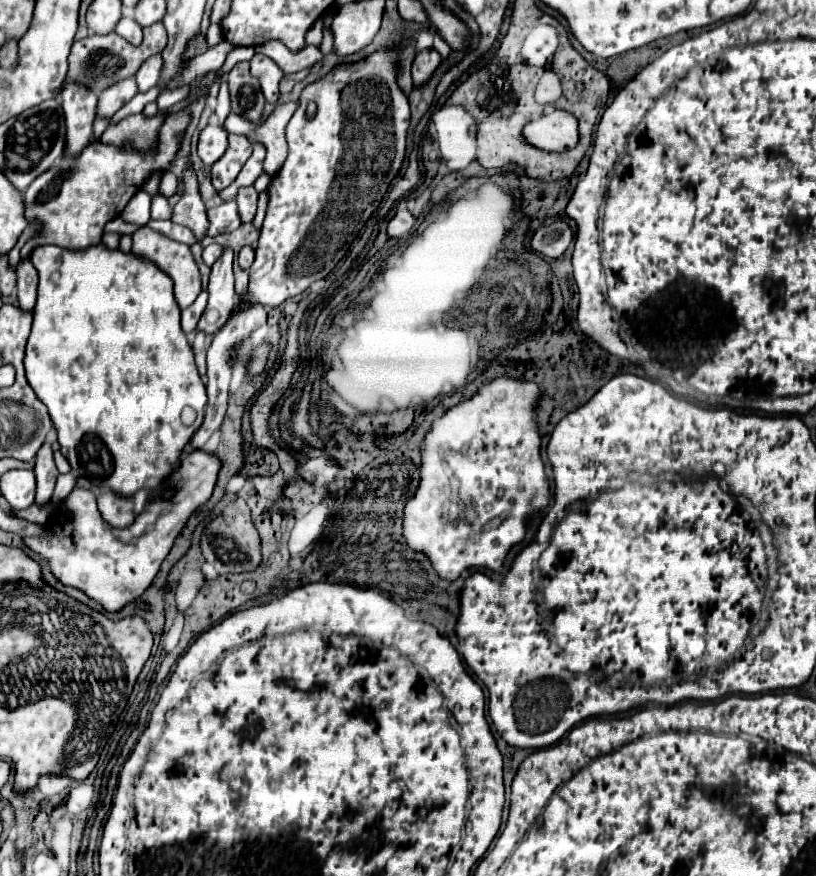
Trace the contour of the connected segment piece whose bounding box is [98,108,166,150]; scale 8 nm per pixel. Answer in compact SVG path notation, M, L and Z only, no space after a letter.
M166 108L160 110L160 114L154 118L146 118L142 112L130 114L126 118L122 118L118 124L110 124L98 140L104 144L116 144L116 146L130 140L132 146L136 146L140 150L148 150L148 148L156 146L158 130L160 130L164 118L166 118Z

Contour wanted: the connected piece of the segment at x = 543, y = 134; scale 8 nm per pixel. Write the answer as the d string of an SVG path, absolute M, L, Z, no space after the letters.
M548 110L522 128L526 144L544 152L564 152L578 142L578 120L564 110Z

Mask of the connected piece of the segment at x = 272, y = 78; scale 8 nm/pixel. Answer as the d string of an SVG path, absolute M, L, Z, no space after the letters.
M254 54L252 60L250 60L250 72L252 72L254 78L258 78L266 100L270 104L276 104L278 94L280 94L278 84L284 76L282 70L278 68L278 64L274 60L270 60L268 56L264 56L264 54Z

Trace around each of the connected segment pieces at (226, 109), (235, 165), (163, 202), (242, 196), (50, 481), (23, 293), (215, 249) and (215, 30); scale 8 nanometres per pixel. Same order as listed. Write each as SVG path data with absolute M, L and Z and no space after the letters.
M222 82L220 84L220 92L218 92L218 104L216 104L216 116L218 116L218 124L224 128L224 120L230 114L230 96L228 96L228 84Z
M228 134L228 150L212 166L212 186L216 190L230 186L236 180L244 162L250 158L250 154L252 154L252 144L250 144L248 138Z
M154 196L156 200L152 202L152 218L154 220L170 220L172 218L172 208L164 196Z
M238 188L236 194L236 202L238 202L238 216L244 222L252 222L254 214L256 214L256 202L258 202L258 192L255 188Z
M50 438L42 444L42 448L38 450L38 454L34 458L34 472L36 472L36 480L38 480L36 504L42 506L42 504L48 504L50 502L50 496L52 496L54 484L56 484L56 476L58 476Z
M30 260L20 262L16 268L16 274L18 274L18 286L16 286L18 308L22 312L32 310L36 304L36 286L38 286L38 276L32 262Z
M210 244L210 246L206 246L206 248L204 248L204 254L202 254L204 262L206 262L208 266L212 266L212 264L220 258L222 250L224 250L224 248L222 248L220 244Z
M210 14L210 28L208 28L208 32L206 32L206 40L208 40L208 44L212 46L212 44L218 44L220 40L224 40L224 36L222 36L222 30L220 30L220 16L218 14Z

